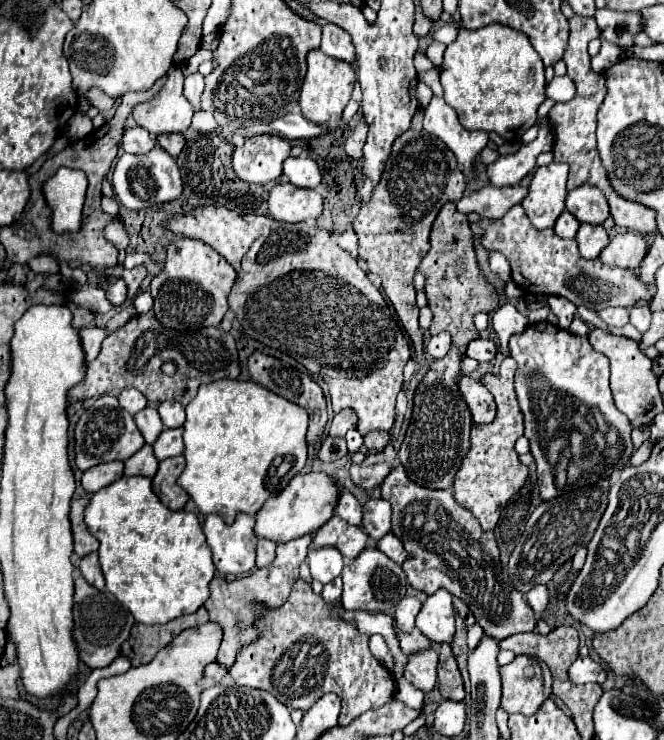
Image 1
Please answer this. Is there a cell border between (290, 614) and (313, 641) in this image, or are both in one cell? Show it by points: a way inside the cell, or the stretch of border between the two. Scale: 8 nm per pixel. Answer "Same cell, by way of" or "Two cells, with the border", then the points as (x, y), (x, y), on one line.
Same cell, by way of (305, 626)

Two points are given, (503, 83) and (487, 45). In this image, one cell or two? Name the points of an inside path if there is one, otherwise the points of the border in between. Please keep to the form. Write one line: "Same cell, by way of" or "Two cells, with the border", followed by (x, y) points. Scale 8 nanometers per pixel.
Same cell, by way of (498, 57)

